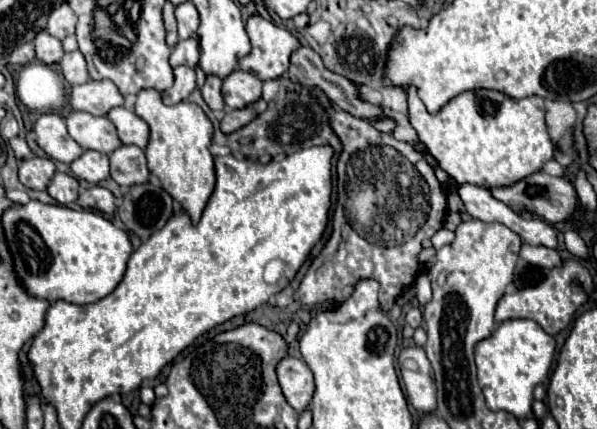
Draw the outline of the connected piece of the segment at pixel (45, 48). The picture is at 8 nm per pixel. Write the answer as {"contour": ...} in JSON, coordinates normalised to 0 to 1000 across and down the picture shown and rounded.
{"contour":[[[65,72],[62,86],[55,91],[55,105],[59,105],[62,138],[72,142],[75,152],[95,152],[106,133],[102,96],[92,91],[89,82],[82,82],[79,72]]]}

